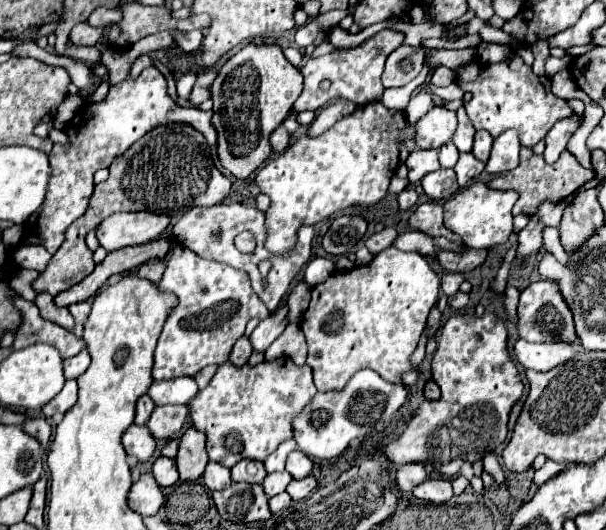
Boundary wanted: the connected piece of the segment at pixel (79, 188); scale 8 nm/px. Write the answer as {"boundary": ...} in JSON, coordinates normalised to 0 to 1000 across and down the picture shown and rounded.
{"boundary":[[[244,126],[228,142],[228,149],[208,149],[182,164],[172,191],[155,198],[135,198],[125,221],[106,240],[116,258],[116,277],[89,274],[83,289],[86,330],[79,345],[79,368],[63,398],[66,451],[83,477],[96,474],[116,421],[122,421],[142,398],[145,375],[155,360],[155,323],[182,315],[188,296],[201,292],[251,240],[274,232],[310,232],[337,251],[350,289],[356,289],[356,243],[350,240],[350,209],[290,198],[271,172],[271,153],[271,142],[257,126]]]}

